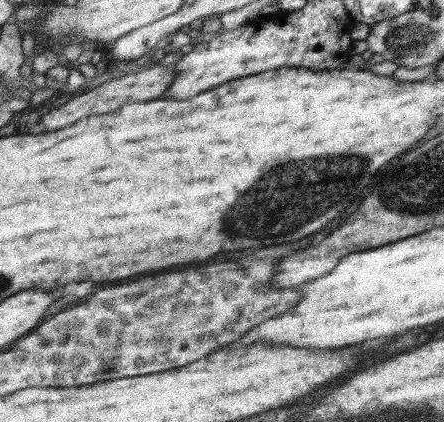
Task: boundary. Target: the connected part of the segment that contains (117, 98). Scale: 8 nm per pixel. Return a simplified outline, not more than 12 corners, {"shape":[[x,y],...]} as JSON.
{"shape":[[176,67],[115,78],[49,110],[47,131],[159,99]]}

